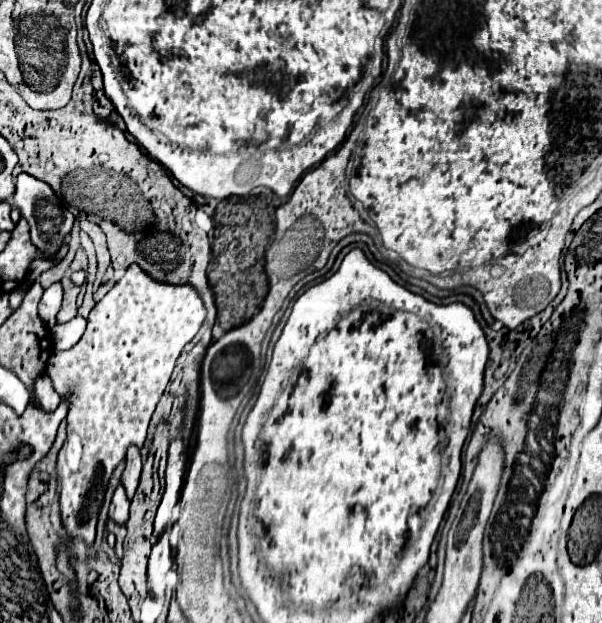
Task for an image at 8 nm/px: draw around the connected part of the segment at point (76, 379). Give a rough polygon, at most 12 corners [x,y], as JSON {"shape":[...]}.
{"shape":[[137,263],[45,374],[70,401],[67,537],[95,543],[207,311]]}

